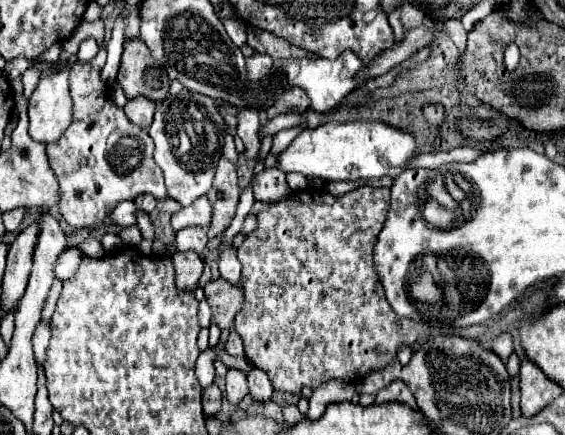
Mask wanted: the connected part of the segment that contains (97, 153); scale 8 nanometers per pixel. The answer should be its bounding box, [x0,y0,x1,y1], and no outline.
[48,47,166,227]

